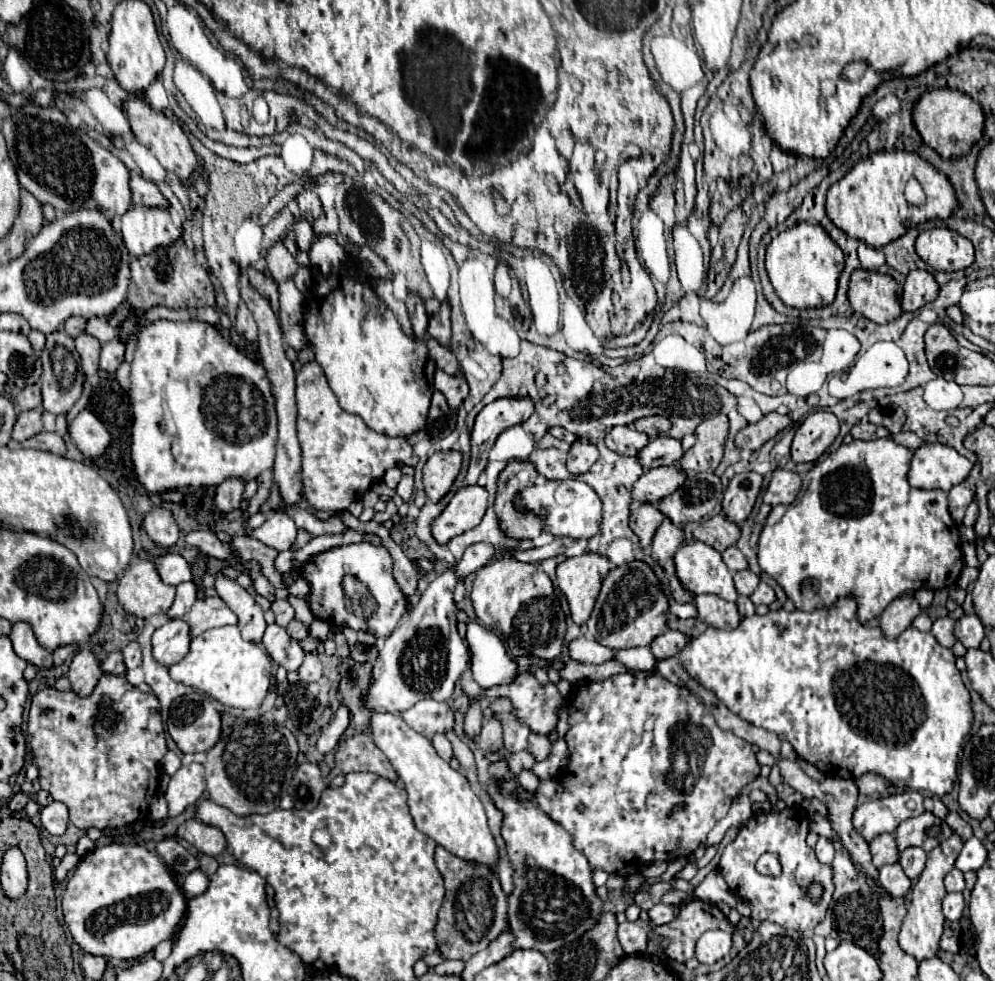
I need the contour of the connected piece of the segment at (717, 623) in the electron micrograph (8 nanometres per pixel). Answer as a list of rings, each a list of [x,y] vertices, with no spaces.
[[[696,595],[694,597],[698,617],[718,629],[734,629],[740,623],[736,603],[730,603],[718,595]]]

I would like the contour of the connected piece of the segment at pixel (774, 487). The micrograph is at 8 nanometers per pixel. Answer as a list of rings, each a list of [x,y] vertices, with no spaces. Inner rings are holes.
[[[776,469],[772,475],[772,481],[764,493],[764,503],[768,505],[790,505],[796,501],[800,491],[800,475],[786,469]]]

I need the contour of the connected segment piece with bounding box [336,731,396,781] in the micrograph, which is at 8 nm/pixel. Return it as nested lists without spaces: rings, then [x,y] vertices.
[[[368,731],[352,735],[338,745],[336,765],[344,775],[352,771],[372,771],[390,781],[396,779],[394,767],[388,763],[386,755],[374,745],[372,735]]]

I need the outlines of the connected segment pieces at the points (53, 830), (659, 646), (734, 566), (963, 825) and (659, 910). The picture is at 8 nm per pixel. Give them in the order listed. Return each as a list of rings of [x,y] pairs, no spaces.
[[[52,801],[50,805],[42,807],[40,823],[50,835],[64,835],[68,827],[68,809],[60,801]]]
[[[668,629],[666,633],[654,637],[654,641],[650,643],[650,651],[654,653],[656,659],[666,659],[666,657],[678,655],[678,649],[682,649],[686,643],[688,643],[688,637],[684,633]]]
[[[736,545],[728,547],[728,549],[722,553],[722,559],[724,559],[726,567],[728,567],[732,573],[736,573],[736,571],[740,571],[740,569],[748,569],[746,557],[740,553],[740,549],[738,549]]]
[[[950,811],[948,815],[946,815],[946,819],[944,819],[952,829],[954,829],[954,833],[958,833],[964,841],[966,839],[970,839],[972,837],[972,827],[956,813],[956,811]]]
[[[656,903],[652,909],[646,911],[650,921],[654,925],[664,925],[664,923],[670,923],[674,917],[676,917],[676,909],[672,905],[664,905],[664,903]]]

